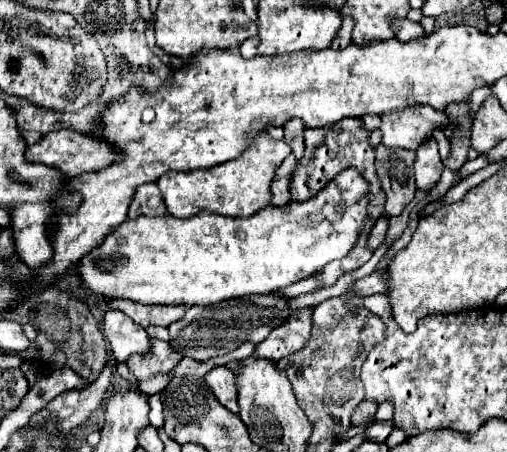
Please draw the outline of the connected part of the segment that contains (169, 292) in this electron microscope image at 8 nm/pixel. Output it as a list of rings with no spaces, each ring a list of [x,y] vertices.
[[[347,168],[343,172],[339,172],[339,176],[335,176],[321,192],[317,192],[313,198],[305,200],[305,202],[289,202],[285,206],[267,206],[261,212],[247,216],[247,218],[231,218],[231,216],[221,216],[221,214],[213,214],[213,212],[197,212],[191,218],[175,218],[175,216],[137,216],[135,220],[125,220],[121,226],[117,226],[113,232],[109,232],[103,242],[93,248],[89,254],[83,256],[83,260],[77,262],[77,272],[81,276],[81,284],[85,290],[91,290],[93,294],[105,296],[105,298],[127,298],[139,304],[167,304],[167,306],[209,306],[209,304],[217,304],[229,298],[241,298],[241,296],[249,296],[249,294],[269,294],[281,288],[287,288],[303,278],[313,276],[315,272],[319,272],[325,264],[329,264],[331,260],[341,260],[349,254],[349,250],[357,244],[361,230],[365,228],[365,222],[369,218],[369,204],[371,204],[371,190],[369,190],[369,182],[363,180],[363,176],[359,174],[357,168]]]

